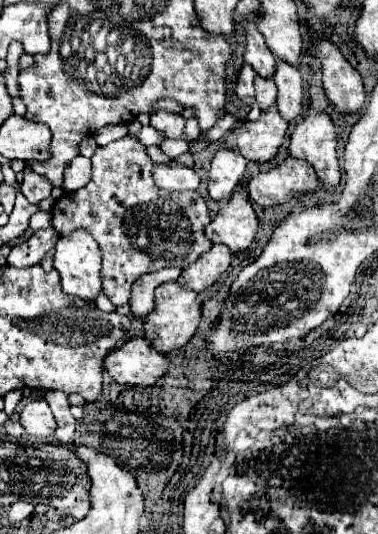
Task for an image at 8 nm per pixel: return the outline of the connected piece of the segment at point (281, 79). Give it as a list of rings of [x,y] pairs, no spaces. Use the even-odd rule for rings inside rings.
[[[288,63],[276,65],[274,83],[278,87],[276,107],[286,121],[294,121],[304,111],[304,85],[300,71],[296,67],[288,67]]]

